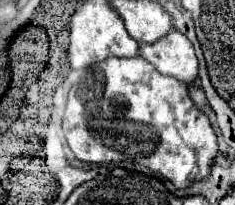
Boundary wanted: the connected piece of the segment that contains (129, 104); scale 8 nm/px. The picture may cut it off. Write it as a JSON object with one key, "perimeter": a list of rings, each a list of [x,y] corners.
{"perimeter":[[[131,57],[131,59],[121,59],[121,61],[123,63],[113,65],[113,69],[109,65],[111,59],[105,59],[99,65],[93,65],[81,77],[81,83],[69,91],[63,131],[75,157],[87,165],[109,165],[109,163],[119,163],[119,161],[135,161],[163,175],[177,189],[185,189],[195,181],[207,179],[211,175],[211,165],[217,157],[217,137],[215,137],[215,131],[207,115],[189,99],[187,85],[181,83],[179,79],[161,75],[143,57]]]}

